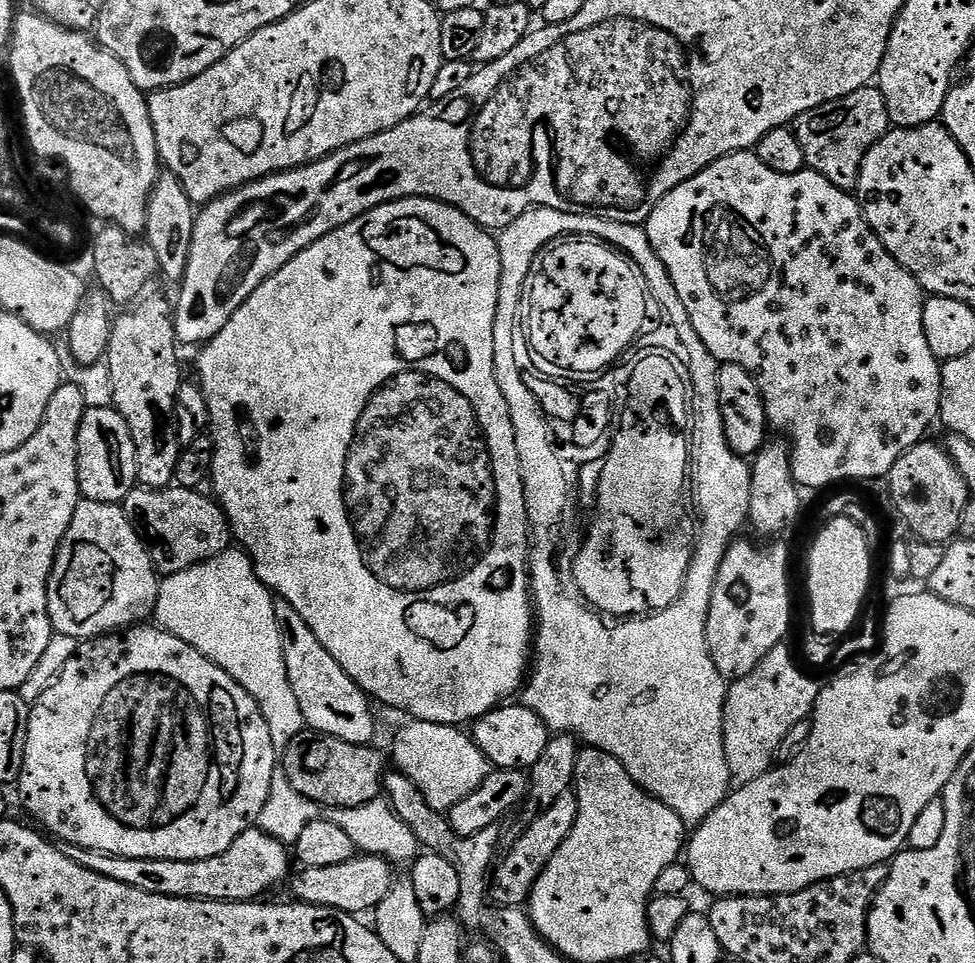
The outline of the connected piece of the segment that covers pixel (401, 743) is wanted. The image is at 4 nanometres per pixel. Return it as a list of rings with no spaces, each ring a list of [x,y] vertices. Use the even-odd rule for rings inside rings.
[[[413,719],[396,736],[392,752],[397,756],[395,767],[424,792],[429,806],[440,813],[447,813],[466,794],[474,794],[488,777],[490,765],[486,754],[463,727],[450,724],[435,724]]]

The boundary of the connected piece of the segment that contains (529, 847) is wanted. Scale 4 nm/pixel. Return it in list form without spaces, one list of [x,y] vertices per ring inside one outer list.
[[[569,790],[558,798],[548,808],[543,809],[535,817],[536,820],[516,841],[512,844],[512,849],[503,856],[494,868],[494,896],[501,905],[524,906],[528,903],[528,898],[534,890],[534,882],[546,870],[550,858],[554,858],[558,846],[566,842],[570,830],[574,830],[574,821],[578,819],[578,798],[575,791]]]

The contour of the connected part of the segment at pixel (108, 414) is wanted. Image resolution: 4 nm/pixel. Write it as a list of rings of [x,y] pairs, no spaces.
[[[91,405],[84,412],[82,424],[79,427],[79,490],[83,499],[120,504],[130,490],[137,487],[137,454],[126,420],[115,407],[106,406]]]

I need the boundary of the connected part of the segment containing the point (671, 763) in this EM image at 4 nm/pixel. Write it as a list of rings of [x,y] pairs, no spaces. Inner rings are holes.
[[[532,208],[528,212],[523,212],[514,222],[510,222],[510,226],[499,229],[498,243],[500,245],[502,274],[500,275],[500,293],[498,294],[496,321],[494,322],[494,362],[496,363],[498,386],[502,386],[502,394],[508,403],[516,431],[516,445],[518,446],[520,468],[524,478],[528,527],[531,539],[534,541],[530,548],[530,575],[534,612],[538,617],[538,623],[534,628],[534,663],[531,665],[530,675],[522,688],[522,703],[525,708],[534,710],[534,714],[538,714],[553,733],[571,734],[583,741],[585,745],[600,748],[606,754],[614,754],[614,758],[618,758],[618,762],[622,762],[622,766],[626,766],[632,781],[645,788],[651,796],[657,796],[666,806],[670,806],[678,814],[678,818],[684,820],[685,825],[701,824],[727,798],[733,787],[730,766],[726,762],[726,746],[724,745],[724,703],[728,697],[729,681],[725,680],[724,675],[718,670],[718,666],[714,666],[714,658],[710,658],[710,646],[706,642],[706,622],[710,614],[710,598],[714,594],[714,582],[720,573],[722,560],[726,558],[726,552],[733,540],[741,535],[740,527],[743,524],[745,527],[749,523],[748,510],[750,508],[750,486],[752,485],[752,465],[745,457],[730,450],[728,435],[722,422],[722,410],[718,402],[718,374],[721,364],[716,361],[714,354],[710,354],[710,350],[706,350],[706,346],[702,346],[702,338],[698,338],[694,326],[688,321],[686,310],[670,282],[668,272],[657,258],[656,251],[650,246],[647,231],[643,227],[635,224],[619,224],[613,220],[603,220],[597,216],[579,216],[573,212],[559,212],[553,208]],[[616,280],[620,280],[620,284],[632,284],[632,292],[642,292],[642,302],[644,302],[642,310],[640,310],[640,322],[638,322],[634,334],[630,336],[630,340],[626,344],[622,344],[620,352],[616,352],[616,320],[620,320],[620,288],[616,288]]]

